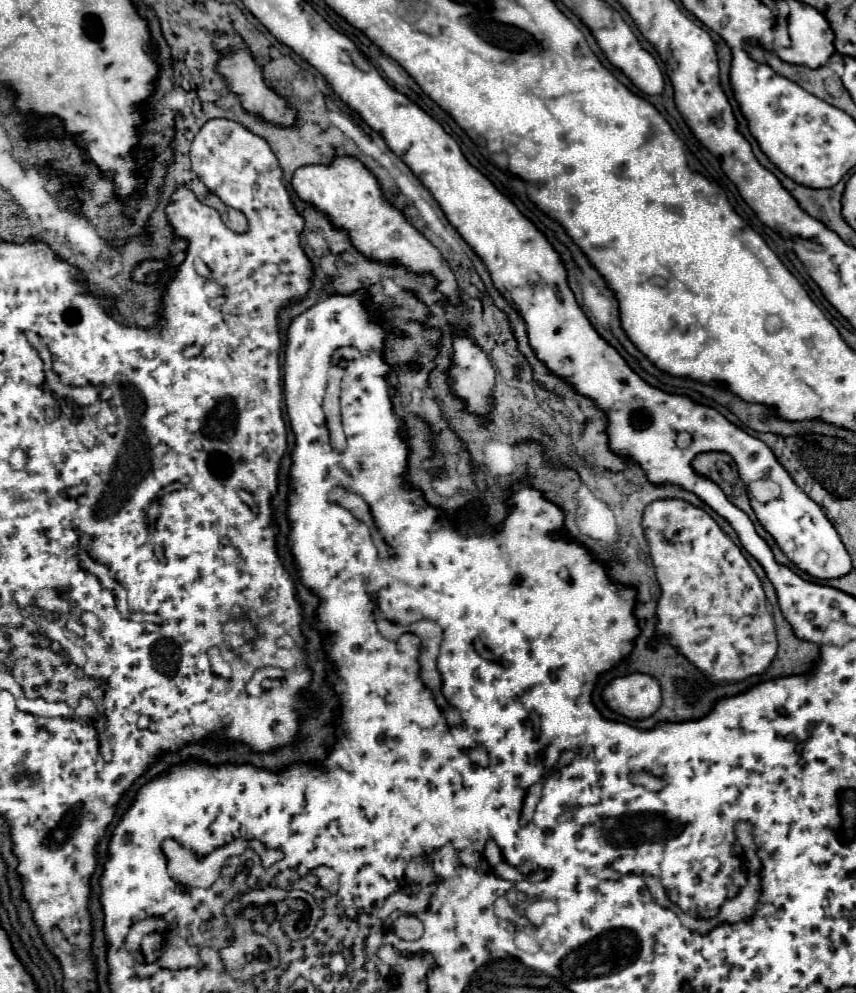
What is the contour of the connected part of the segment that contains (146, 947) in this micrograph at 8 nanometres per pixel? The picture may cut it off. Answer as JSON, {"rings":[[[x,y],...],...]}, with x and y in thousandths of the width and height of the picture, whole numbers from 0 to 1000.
{"rings":[[[174,941],[174,943],[167,945],[167,949],[165,949],[165,961],[169,963],[172,969],[181,969],[188,957],[190,957],[190,949],[188,949],[186,941]]]}

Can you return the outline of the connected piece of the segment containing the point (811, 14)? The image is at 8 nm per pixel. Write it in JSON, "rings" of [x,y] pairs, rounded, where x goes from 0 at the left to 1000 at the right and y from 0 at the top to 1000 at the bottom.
{"rings":[[[929,8],[922,16],[922,48],[908,48],[908,56],[922,64],[957,68],[975,54],[975,34],[966,18],[952,8]]]}

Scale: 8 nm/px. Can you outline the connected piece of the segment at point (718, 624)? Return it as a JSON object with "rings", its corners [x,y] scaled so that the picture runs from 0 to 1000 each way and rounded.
{"rings":[[[800,504],[761,506],[751,518],[751,534],[772,590],[772,604],[768,608],[768,636],[838,689],[861,687],[880,679],[891,679],[908,657],[905,628],[903,620],[896,616],[896,602],[889,584],[875,570],[863,550],[821,512],[812,512]]]}

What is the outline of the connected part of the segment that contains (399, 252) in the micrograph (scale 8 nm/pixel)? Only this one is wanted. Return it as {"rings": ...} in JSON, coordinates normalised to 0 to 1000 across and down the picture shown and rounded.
{"rings":[[[396,157],[384,167],[347,169],[342,175],[342,189],[352,201],[363,203],[370,211],[380,213],[391,228],[405,230],[412,246],[424,258],[443,264],[468,264],[482,274],[504,274],[513,282],[513,292],[522,298],[522,302],[527,306],[536,304],[532,278],[515,260],[513,252],[506,250],[506,246],[447,199],[438,177],[419,161]]]}

